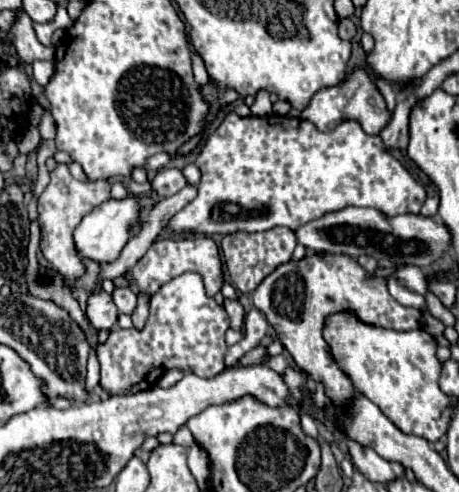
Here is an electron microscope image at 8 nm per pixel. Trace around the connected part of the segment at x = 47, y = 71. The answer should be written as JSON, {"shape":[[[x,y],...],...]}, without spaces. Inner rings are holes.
{"shape":[[[39,60],[39,62],[33,64],[33,70],[37,70],[37,84],[39,86],[45,86],[45,82],[49,82],[49,78],[53,76],[55,64],[53,62],[45,62],[45,60]]]}

